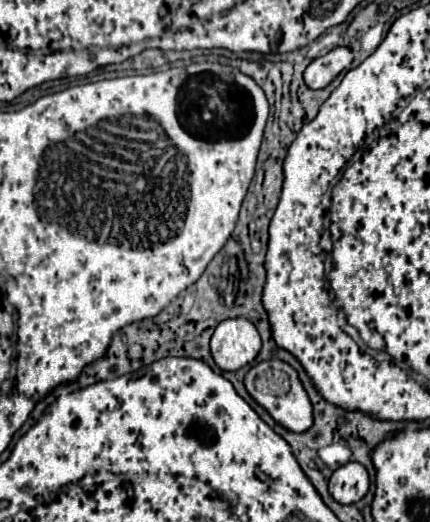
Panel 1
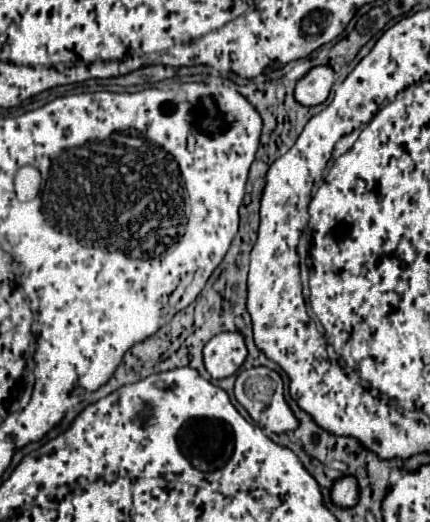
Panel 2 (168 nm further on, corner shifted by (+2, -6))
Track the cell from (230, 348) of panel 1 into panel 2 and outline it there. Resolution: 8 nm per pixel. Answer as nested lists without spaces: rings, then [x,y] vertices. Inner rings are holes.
[[[220,332],[204,346],[204,366],[214,380],[228,378],[246,360],[246,344],[240,332]]]

